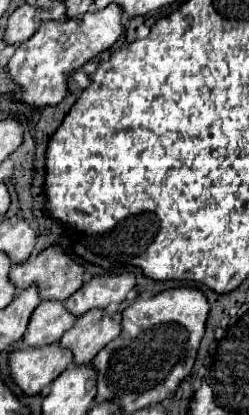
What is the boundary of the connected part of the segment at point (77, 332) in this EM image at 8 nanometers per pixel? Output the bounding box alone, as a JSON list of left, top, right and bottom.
[60,308,120,364]

